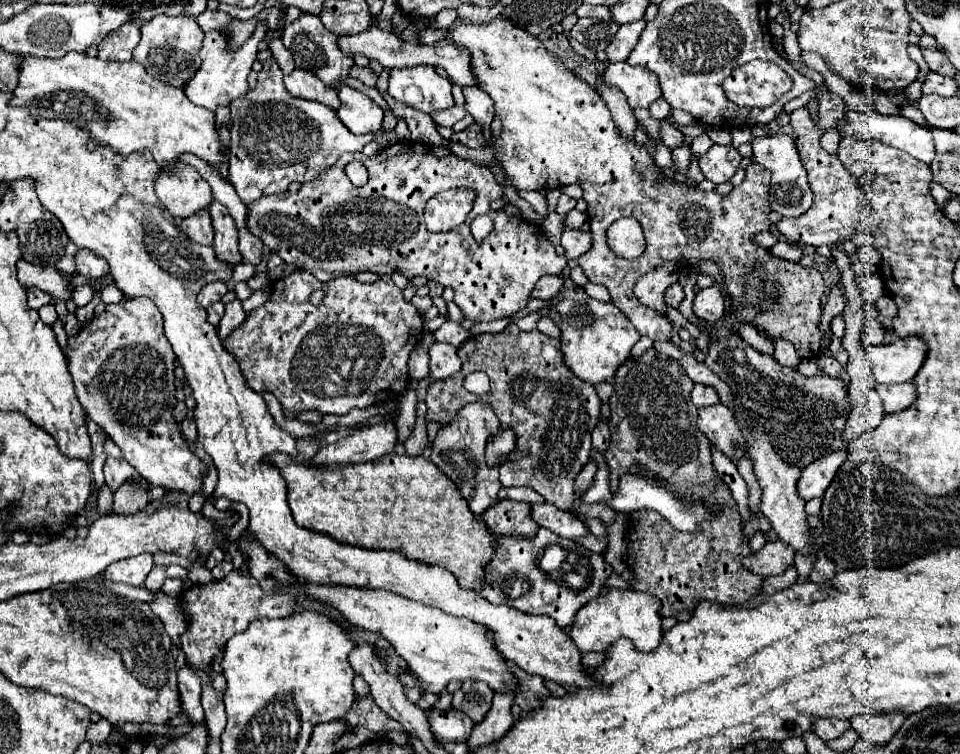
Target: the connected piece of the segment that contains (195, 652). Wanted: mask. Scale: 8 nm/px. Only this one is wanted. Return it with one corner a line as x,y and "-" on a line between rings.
244,557
244,565
240,569
232,569
224,579
210,581
204,585
192,585
180,597
180,609
186,615
186,631
180,635
182,651
188,667
204,671
212,681
212,661
216,655
224,651
226,641
248,629
248,625
260,617
288,617
296,609
296,589
282,587
274,593
264,593
258,581
248,571
248,557

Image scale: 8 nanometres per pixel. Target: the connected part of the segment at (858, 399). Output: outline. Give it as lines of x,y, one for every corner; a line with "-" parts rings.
834,245
832,247
832,257
834,257
834,263
838,265
840,269
840,275
842,275
842,287
844,287
844,297
846,297
846,309
844,309
844,321
846,321
846,329
844,329
844,337
842,337
842,347
849,353
849,361
847,364
848,377
850,377
850,385
848,385
848,395
850,395
850,407
852,407
852,413
848,415
848,423
846,423
846,429
844,429
844,441
854,441
858,439
860,435
864,435
866,431
874,429
876,425
880,425
882,417
884,417
884,409
882,409
882,403
880,403
880,397
876,393
876,383
872,383
872,376
869,367
865,362
864,356
866,355
866,349
860,341
860,329
862,329
862,323
866,321
866,313
864,313
864,297
860,293
860,287
858,287
858,281
856,281
856,275
852,271
852,263
850,263
850,257
838,247

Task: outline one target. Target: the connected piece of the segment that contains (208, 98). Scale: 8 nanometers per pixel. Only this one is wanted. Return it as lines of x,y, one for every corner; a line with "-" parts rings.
258,25
256,31
254,31
254,35
244,43
244,49
240,49
236,53
230,53
230,51
226,51
226,39
224,39
224,35
218,35
216,31
206,33
204,45
200,49
202,63
200,63
198,71
192,75
192,79
184,85
188,99
194,105
200,105
200,107
216,113
218,105
226,105
228,107
234,99
246,95
246,91
248,91
246,77
248,77
248,73
252,69
252,63
256,61
258,43
264,39
264,35
266,35
266,27

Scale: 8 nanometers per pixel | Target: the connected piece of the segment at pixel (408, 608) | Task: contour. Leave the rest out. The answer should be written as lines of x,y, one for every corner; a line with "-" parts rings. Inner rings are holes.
306,585
306,591
308,595
334,605
352,625
380,633
384,639
388,639
398,655
406,659
410,671
420,679
422,687
426,687
430,693
440,695
448,681
466,679
484,681
494,691
518,693
516,675
510,671
504,655
496,651
496,639
492,639
494,633
480,623
464,617
452,617
440,609
378,589

